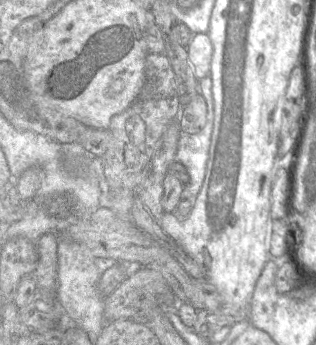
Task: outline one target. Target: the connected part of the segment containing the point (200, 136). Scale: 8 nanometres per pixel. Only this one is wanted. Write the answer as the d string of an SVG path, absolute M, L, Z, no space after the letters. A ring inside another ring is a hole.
M210 75L199 79L198 88L206 101L207 119L205 126L199 133L181 132L179 137L175 159L186 167L190 177L189 182L184 185L182 198L185 196L196 198L201 189L205 178L214 124L212 79Z

